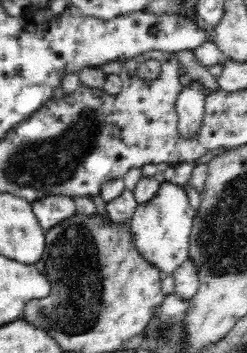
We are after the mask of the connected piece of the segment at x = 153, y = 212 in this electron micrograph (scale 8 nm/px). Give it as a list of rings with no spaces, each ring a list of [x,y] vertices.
[[[165,181],[160,185],[159,193],[150,202],[139,204],[129,220],[128,231],[136,251],[145,261],[154,265],[162,276],[172,274],[189,259],[188,238],[194,224],[194,215],[184,186]]]

